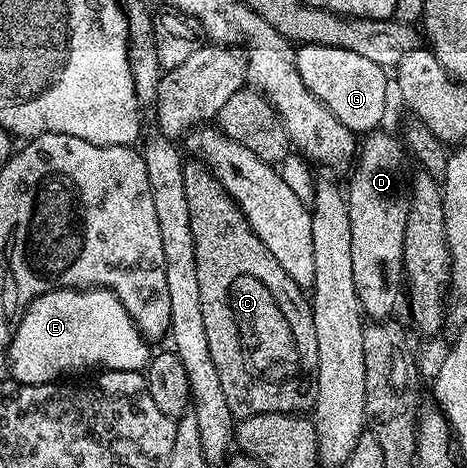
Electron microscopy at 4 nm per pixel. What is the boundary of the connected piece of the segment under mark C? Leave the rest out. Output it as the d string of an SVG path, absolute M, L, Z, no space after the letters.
M187 160L183 163L183 180L185 182L185 200L189 208L189 220L193 236L193 248L197 264L197 284L201 286L201 320L205 320L205 336L209 340L209 356L217 368L217 377L221 380L221 392L225 392L225 404L229 404L232 415L242 420L258 414L293 414L307 412L312 409L315 397L315 371L319 368L317 356L317 332L313 328L313 316L311 315L311 303L304 287L291 279L289 272L277 264L273 252L261 244L261 240L251 231L247 218L239 209L238 203L227 194L223 183L204 168L198 161Z

